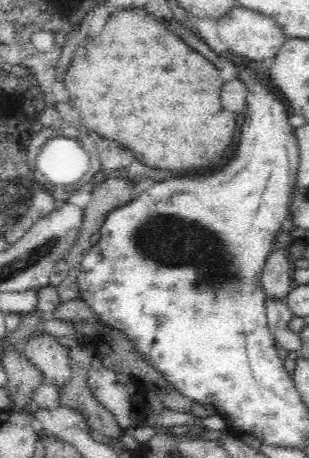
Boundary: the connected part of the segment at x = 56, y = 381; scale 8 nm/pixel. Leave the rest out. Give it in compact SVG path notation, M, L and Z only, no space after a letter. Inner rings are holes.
M48 333L34 335L21 347L30 363L34 363L46 382L63 387L71 379L69 348L58 342L58 338Z

